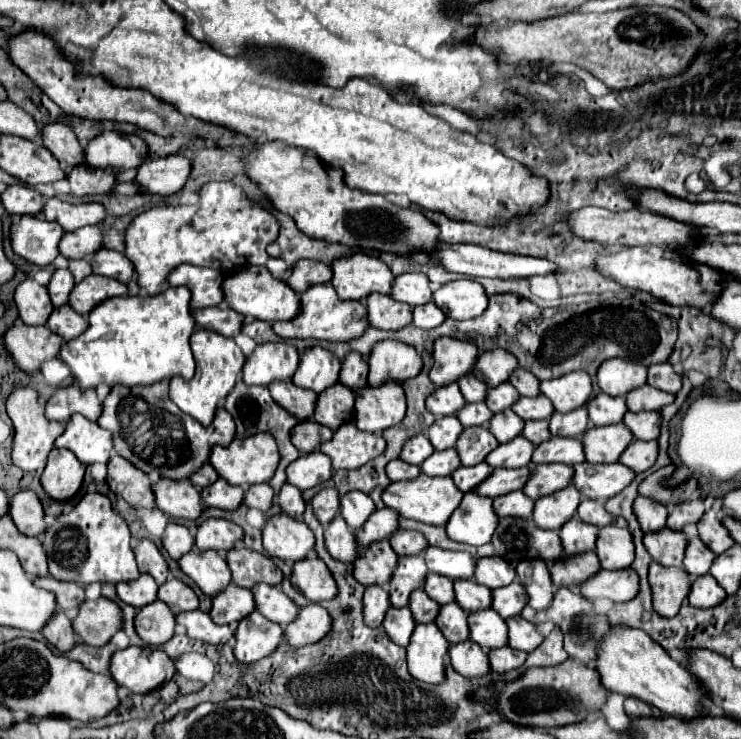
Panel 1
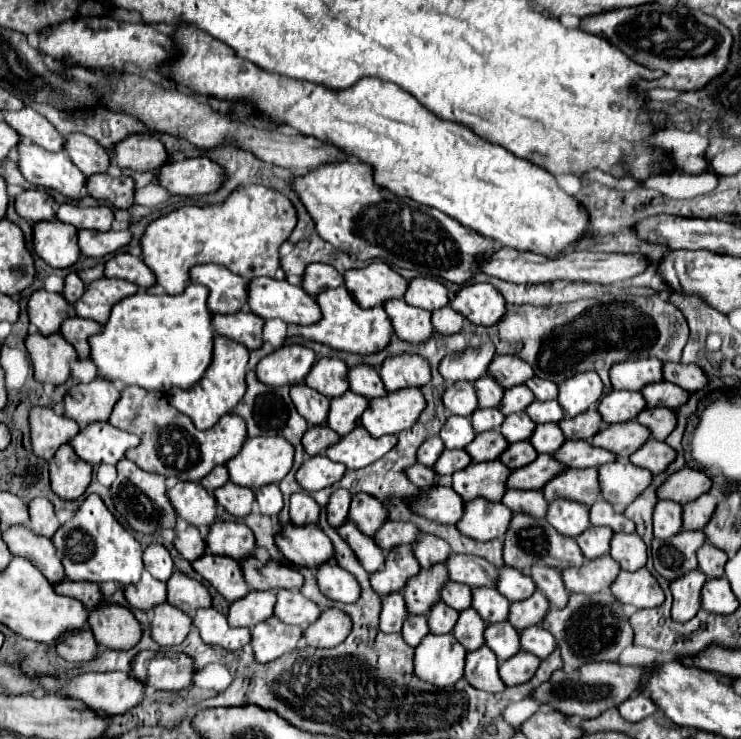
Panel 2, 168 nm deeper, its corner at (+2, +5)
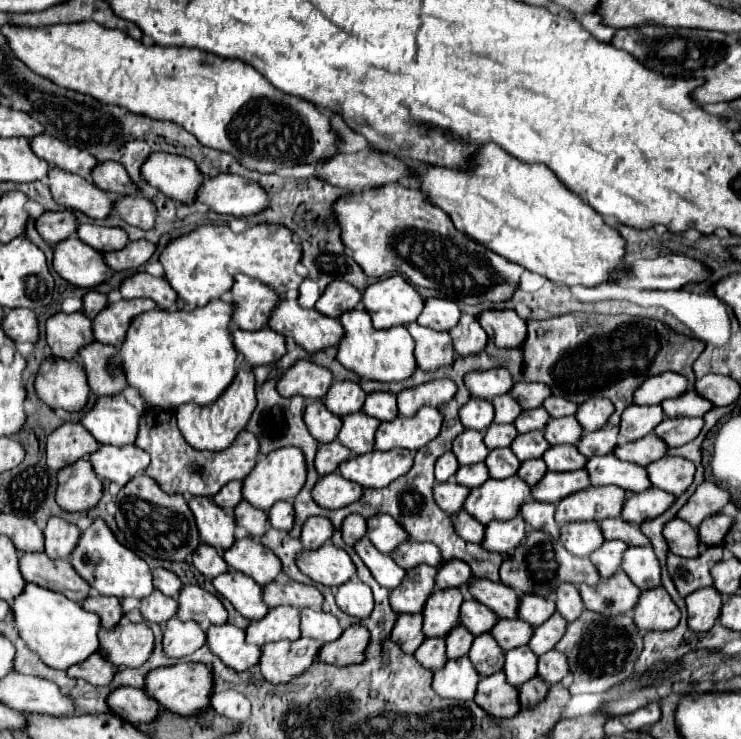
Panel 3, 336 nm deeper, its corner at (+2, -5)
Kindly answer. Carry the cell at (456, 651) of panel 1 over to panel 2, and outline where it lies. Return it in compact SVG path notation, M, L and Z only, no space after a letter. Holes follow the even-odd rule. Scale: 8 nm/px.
M487 646L469 652L469 658L465 662L465 680L477 690L485 690L493 694L505 690L505 684L499 676L499 662L493 650L489 650Z

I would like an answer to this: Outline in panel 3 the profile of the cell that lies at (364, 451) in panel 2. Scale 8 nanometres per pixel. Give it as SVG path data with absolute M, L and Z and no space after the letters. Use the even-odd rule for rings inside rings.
M393 448L393 452L371 450L361 456L351 456L341 464L339 474L351 482L369 488L383 488L397 480L413 466L413 454L405 448Z

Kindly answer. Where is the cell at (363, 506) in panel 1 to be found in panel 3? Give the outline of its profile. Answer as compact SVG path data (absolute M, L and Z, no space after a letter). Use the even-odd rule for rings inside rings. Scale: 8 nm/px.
M381 514L381 516L367 518L367 538L371 540L371 544L379 552L389 554L401 542L405 542L409 536L407 536L407 532L391 516Z

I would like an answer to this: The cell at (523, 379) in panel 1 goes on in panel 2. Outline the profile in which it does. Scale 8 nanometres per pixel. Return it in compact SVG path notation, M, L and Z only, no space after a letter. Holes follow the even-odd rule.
M531 378L531 382L527 386L533 390L537 400L545 402L545 400L555 400L557 398L557 390L559 390L557 384L549 382L545 378Z

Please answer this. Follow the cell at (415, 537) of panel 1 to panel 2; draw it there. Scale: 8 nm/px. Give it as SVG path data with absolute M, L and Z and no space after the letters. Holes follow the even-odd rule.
M421 534L421 538L417 540L417 546L413 546L413 552L421 562L421 568L427 570L433 564L445 564L447 558L451 556L451 546L437 536Z

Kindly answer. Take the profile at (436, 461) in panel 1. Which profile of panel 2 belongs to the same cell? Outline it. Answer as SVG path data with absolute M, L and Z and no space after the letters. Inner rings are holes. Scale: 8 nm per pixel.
M445 450L441 458L437 460L437 466L433 466L439 474L455 474L457 470L465 470L473 460L465 450Z

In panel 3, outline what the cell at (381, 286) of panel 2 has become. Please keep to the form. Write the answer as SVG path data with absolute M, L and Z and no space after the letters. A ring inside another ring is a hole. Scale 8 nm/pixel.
M399 274L371 284L361 294L363 306L369 312L375 328L405 326L415 322L423 308L423 298Z

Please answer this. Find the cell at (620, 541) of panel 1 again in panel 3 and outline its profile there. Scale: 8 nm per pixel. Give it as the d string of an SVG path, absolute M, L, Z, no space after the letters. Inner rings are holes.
M629 546L621 560L621 568L641 590L661 586L661 568L659 560L653 554L653 548Z

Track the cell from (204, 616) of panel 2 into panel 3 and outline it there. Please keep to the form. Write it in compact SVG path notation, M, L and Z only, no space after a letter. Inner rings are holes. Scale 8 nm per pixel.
M209 624L207 628L207 646L219 656L229 668L243 672L249 666L257 664L261 658L261 648L245 642L245 632L231 624Z

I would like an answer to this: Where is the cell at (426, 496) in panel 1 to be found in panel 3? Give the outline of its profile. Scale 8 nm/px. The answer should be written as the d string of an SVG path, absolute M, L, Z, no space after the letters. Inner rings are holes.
M465 510L463 512L457 512L457 516L451 516L453 520L453 528L455 532L467 540L467 542L475 542L479 544L483 540L483 524L479 524L473 516L469 516Z

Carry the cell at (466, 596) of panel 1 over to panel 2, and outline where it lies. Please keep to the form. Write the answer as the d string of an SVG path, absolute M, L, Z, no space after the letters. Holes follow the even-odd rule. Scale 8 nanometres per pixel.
M489 588L473 590L473 608L481 614L481 618L487 624L507 622L509 606L511 602L505 596L501 596L497 590L489 590Z

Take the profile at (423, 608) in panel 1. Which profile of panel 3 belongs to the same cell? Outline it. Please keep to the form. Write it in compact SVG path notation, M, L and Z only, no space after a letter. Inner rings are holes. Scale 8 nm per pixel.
M457 626L453 628L453 632L449 632L449 636L445 636L445 644L447 644L447 658L459 658L465 656L471 648L473 636L467 636L467 628L465 626Z

